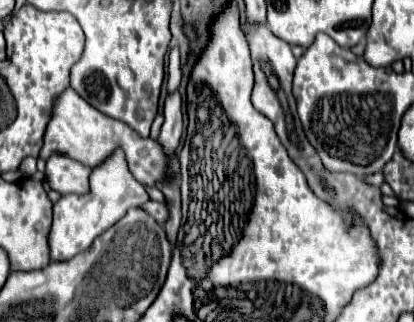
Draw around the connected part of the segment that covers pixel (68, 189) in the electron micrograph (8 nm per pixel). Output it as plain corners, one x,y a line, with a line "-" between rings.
50,156
46,162
46,180
60,194
88,194
92,168
66,156

